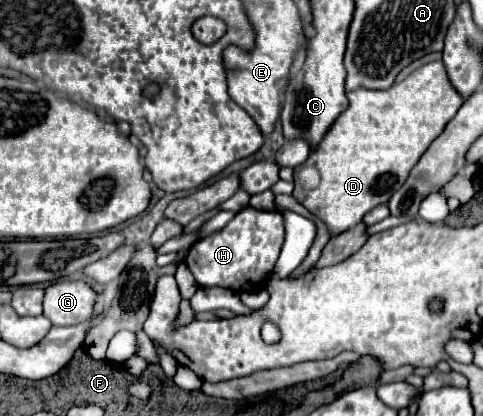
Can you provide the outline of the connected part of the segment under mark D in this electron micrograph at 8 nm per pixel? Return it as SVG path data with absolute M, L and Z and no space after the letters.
M442 60L420 66L402 82L392 84L388 90L358 88L354 92L348 92L348 100L348 110L338 116L338 120L332 124L318 148L310 152L308 162L294 169L294 196L314 216L328 224L332 236L362 222L366 212L390 200L390 196L406 182L410 170L426 152L430 142L444 130L444 126L454 118L454 114L464 102L464 98L446 80Z

